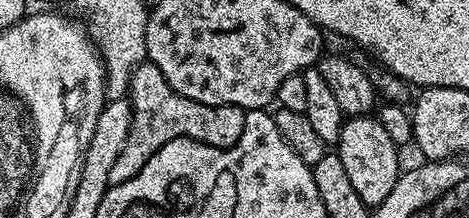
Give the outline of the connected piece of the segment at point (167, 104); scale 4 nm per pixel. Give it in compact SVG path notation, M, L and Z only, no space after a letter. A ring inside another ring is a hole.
M150 62L140 64L131 75L129 97L131 100L131 125L122 151L117 154L112 170L109 171L108 182L111 186L122 186L129 178L137 175L145 166L145 162L151 160L151 155L157 150L161 150L161 146L165 146L165 142L175 142L179 136L190 136L192 140L202 140L216 146L230 146L236 144L241 138L243 127L247 121L247 112L237 107L236 104L203 104L200 100L190 100L180 92L175 92L167 84L159 67Z

